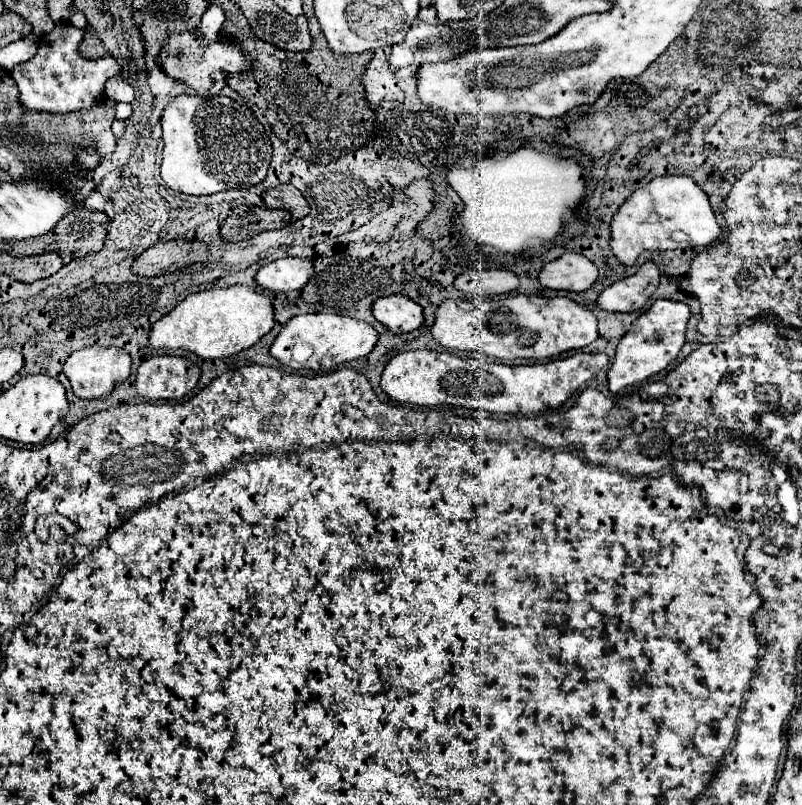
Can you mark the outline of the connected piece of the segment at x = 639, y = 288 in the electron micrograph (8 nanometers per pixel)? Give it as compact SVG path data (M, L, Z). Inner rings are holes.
M646 261L634 275L606 287L596 299L598 307L610 313L632 313L646 305L656 291L660 271L652 261Z

